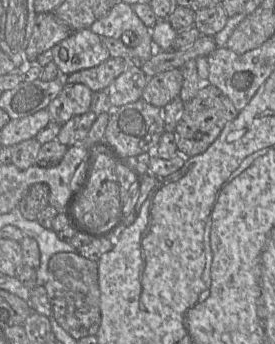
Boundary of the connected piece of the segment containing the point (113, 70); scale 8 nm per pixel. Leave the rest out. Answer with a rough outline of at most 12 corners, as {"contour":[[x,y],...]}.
{"contour":[[109,57],[97,66],[69,74],[65,85],[107,90],[129,66]]}

